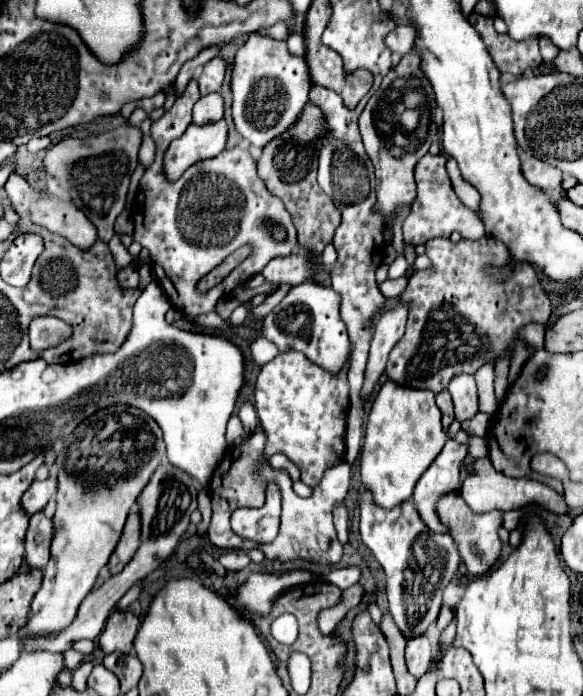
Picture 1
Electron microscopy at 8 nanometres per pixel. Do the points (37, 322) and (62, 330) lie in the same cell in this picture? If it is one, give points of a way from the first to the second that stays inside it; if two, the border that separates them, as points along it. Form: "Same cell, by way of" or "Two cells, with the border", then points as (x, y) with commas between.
Same cell, by way of (50, 324)

